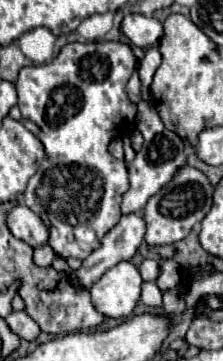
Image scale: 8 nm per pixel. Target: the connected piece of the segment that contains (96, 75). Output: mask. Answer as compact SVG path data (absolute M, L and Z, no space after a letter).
M68 43L52 63L24 67L16 81L22 117L34 121L40 127L38 139L46 149L46 159L42 161L36 175L28 181L22 199L30 211L44 221L50 231L48 245L62 257L86 259L92 251L96 251L96 247L100 247L104 235L122 217L120 199L128 189L128 173L126 163L108 153L108 143L112 139L127 136L136 125L136 105L126 97L126 83L134 71L134 63L136 57L124 43Z

